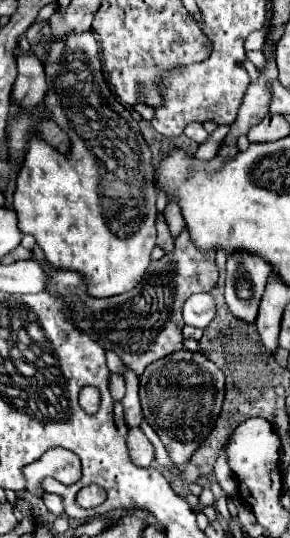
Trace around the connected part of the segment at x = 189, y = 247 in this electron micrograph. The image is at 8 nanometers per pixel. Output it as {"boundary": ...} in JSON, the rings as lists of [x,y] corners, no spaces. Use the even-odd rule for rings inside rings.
{"boundary":[[[182,230],[174,238],[174,250],[160,260],[152,260],[140,284],[124,294],[110,298],[94,298],[88,294],[86,278],[72,270],[56,270],[42,262],[44,270],[52,278],[50,292],[64,294],[74,308],[74,320],[80,330],[88,332],[104,348],[114,350],[120,360],[138,376],[144,368],[180,348],[182,344],[182,304],[196,292],[210,292],[218,282],[218,268],[214,262],[216,250],[200,250],[188,230]]]}

